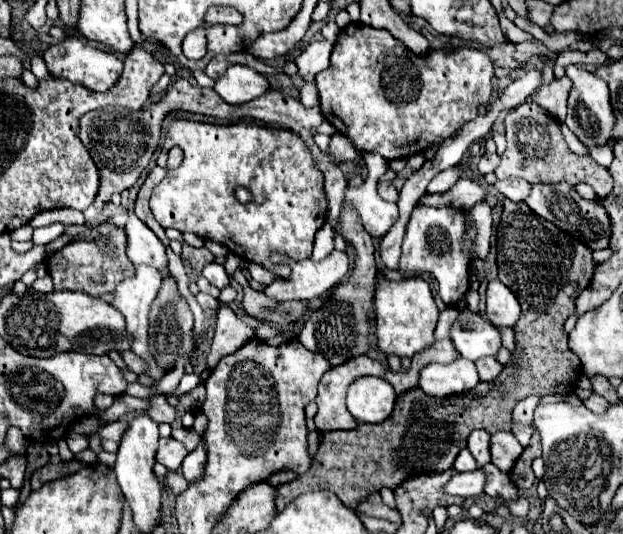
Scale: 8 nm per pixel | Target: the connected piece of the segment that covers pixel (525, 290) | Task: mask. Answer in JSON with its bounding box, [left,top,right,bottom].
[276,200,598,512]

